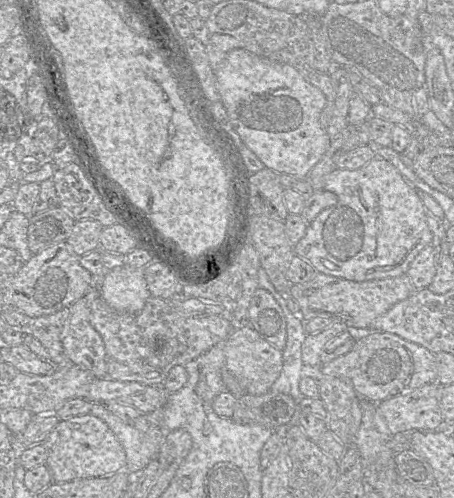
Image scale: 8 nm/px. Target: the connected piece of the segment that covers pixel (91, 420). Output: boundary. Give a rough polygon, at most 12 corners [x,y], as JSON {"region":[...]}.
{"region":[[91,414],[43,444],[54,482],[123,471],[125,451]]}

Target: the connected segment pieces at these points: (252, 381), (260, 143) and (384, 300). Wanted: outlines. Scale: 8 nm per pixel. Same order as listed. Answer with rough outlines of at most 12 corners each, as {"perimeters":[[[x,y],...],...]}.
{"perimeters":[[[249,325],[223,342],[225,368],[245,394],[267,393],[282,351]],[[245,49],[215,71],[233,128],[278,174],[328,150],[326,98]],[[318,273],[289,293],[301,321],[368,329],[415,290],[406,274],[352,281]]]}

